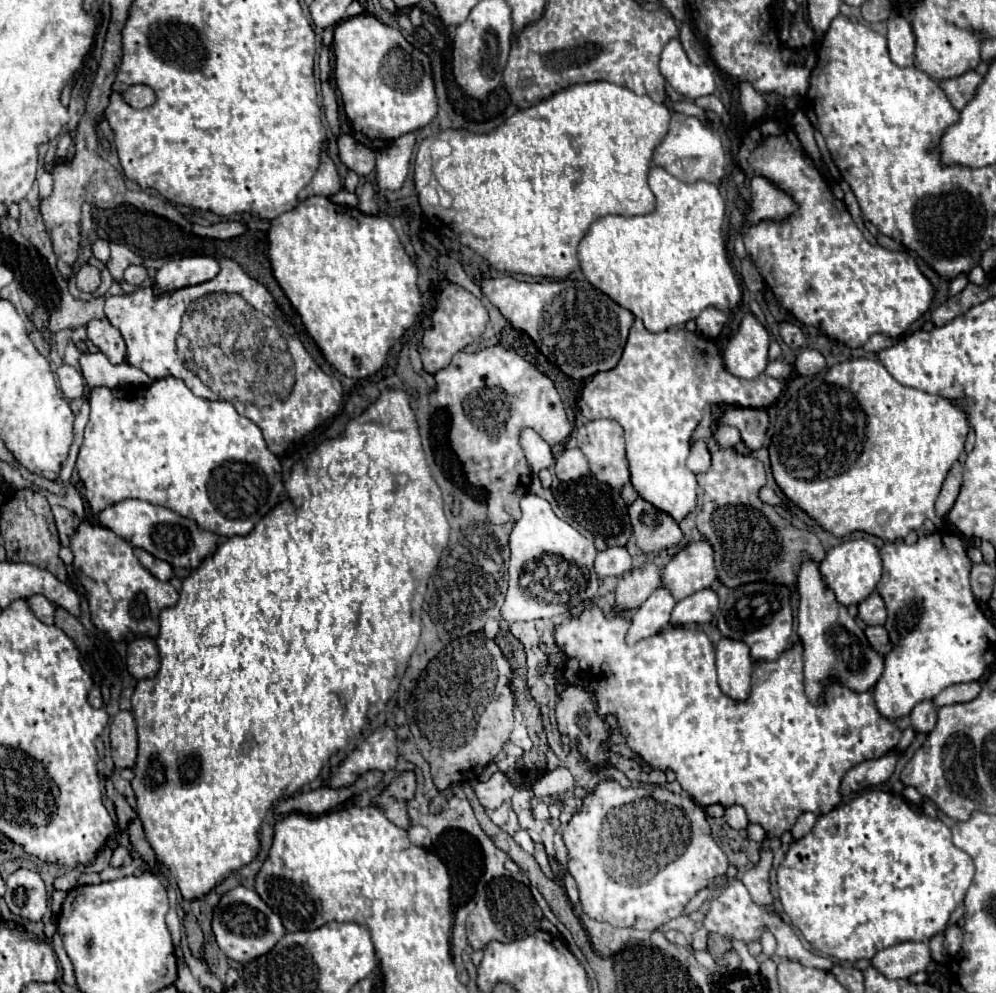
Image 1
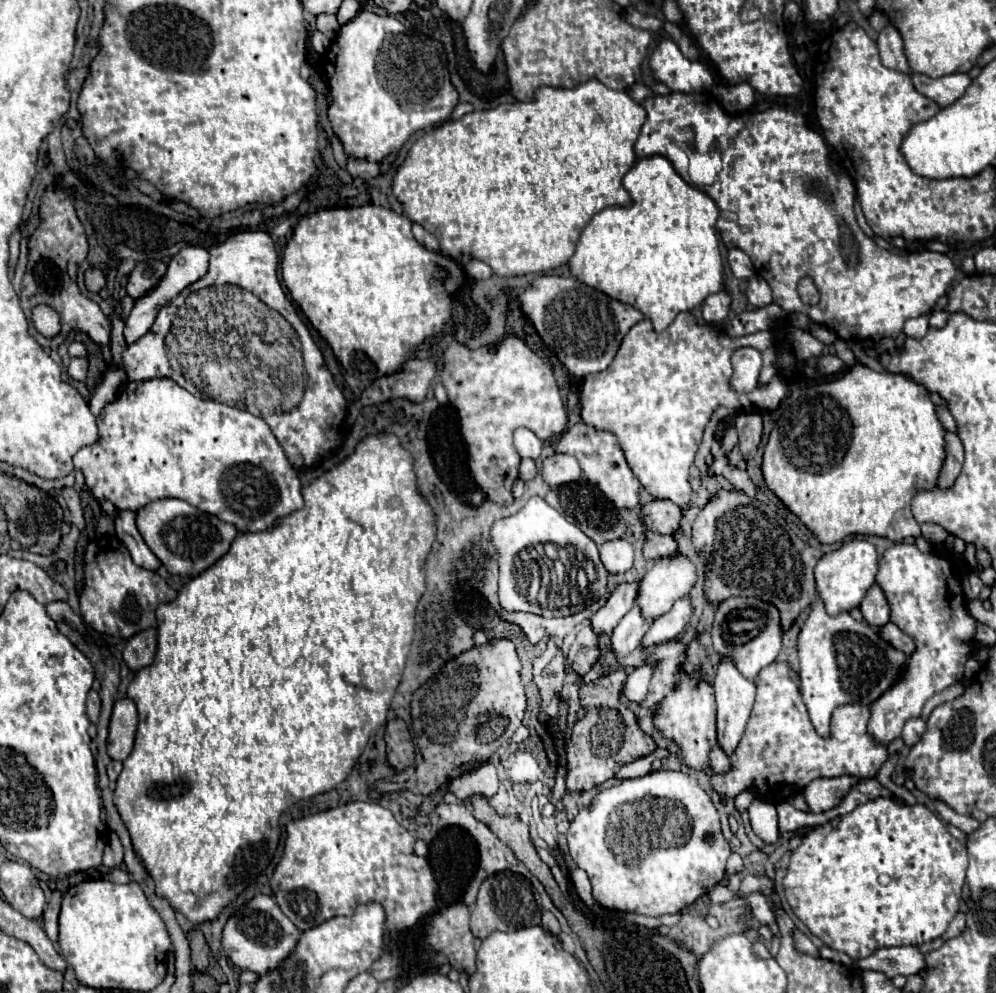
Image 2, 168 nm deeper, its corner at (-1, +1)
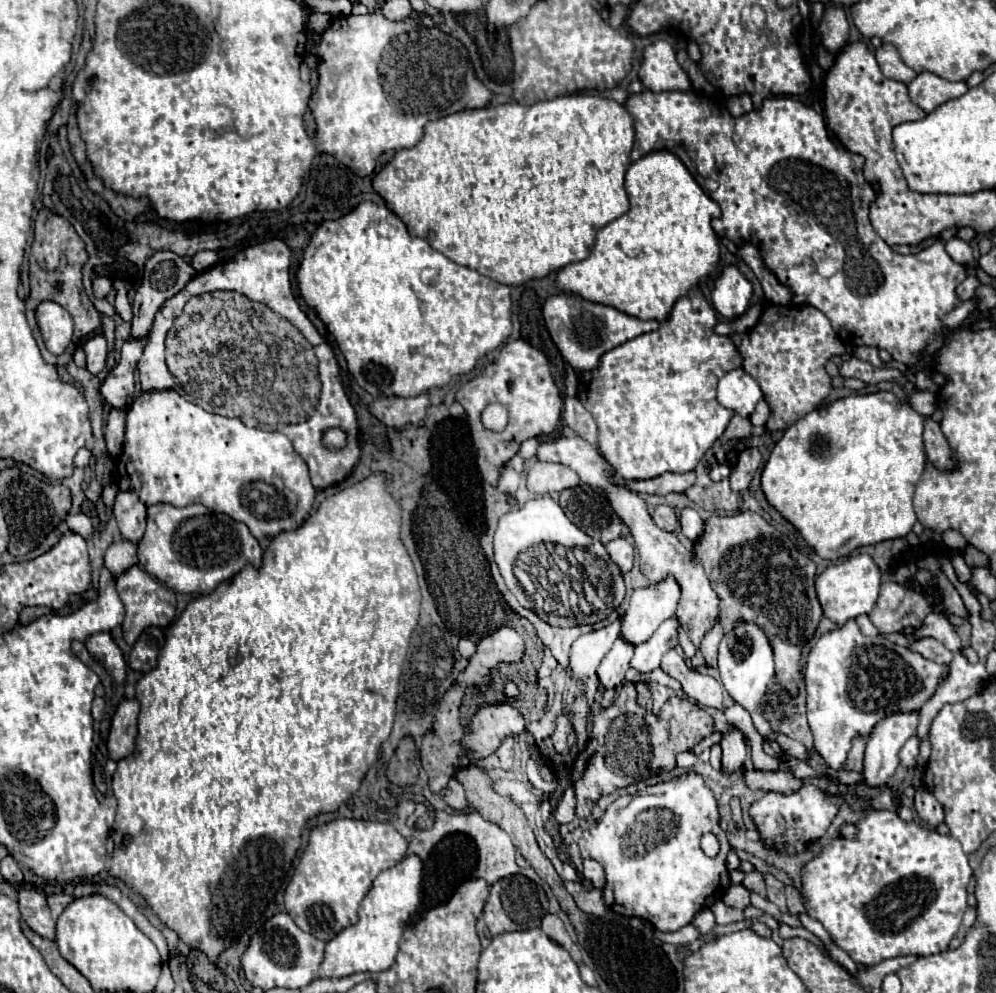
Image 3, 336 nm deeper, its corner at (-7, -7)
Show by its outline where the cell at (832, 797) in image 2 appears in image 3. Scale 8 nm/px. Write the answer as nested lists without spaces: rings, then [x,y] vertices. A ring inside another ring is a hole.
[[[802,784],[802,788],[790,796],[766,792],[762,800],[752,804],[750,816],[754,818],[764,842],[774,844],[776,848],[784,848],[788,854],[794,854],[802,850],[808,842],[824,836],[842,804],[844,798],[840,794],[828,794],[814,784]]]

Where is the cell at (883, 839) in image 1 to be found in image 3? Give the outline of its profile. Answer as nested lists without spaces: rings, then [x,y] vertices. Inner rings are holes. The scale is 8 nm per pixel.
[[[876,810],[856,822],[854,838],[830,840],[816,858],[804,864],[800,894],[806,914],[826,928],[838,948],[848,952],[858,964],[876,966],[896,956],[930,956],[948,950],[966,912],[966,886],[970,878],[972,868],[958,840],[942,836],[920,822],[904,822],[896,812]]]

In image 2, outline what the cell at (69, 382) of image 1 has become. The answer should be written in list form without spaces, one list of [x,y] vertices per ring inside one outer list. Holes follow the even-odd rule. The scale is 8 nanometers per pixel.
[[[72,358],[70,366],[68,366],[68,374],[74,380],[86,380],[86,372],[88,372],[88,360],[86,358]]]

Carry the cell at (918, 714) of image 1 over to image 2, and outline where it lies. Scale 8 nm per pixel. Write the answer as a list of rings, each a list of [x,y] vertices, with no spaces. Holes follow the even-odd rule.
[[[912,718],[912,720],[908,720],[908,722],[904,724],[904,730],[902,730],[902,740],[904,740],[904,744],[906,744],[906,746],[914,746],[914,744],[920,740],[920,736],[924,734],[924,730],[926,730],[926,722],[924,722],[922,718]]]

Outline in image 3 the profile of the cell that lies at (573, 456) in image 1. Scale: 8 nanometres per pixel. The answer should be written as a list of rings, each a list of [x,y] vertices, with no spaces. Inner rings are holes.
[[[536,462],[528,472],[528,488],[534,494],[554,494],[580,484],[578,474],[564,464]]]

